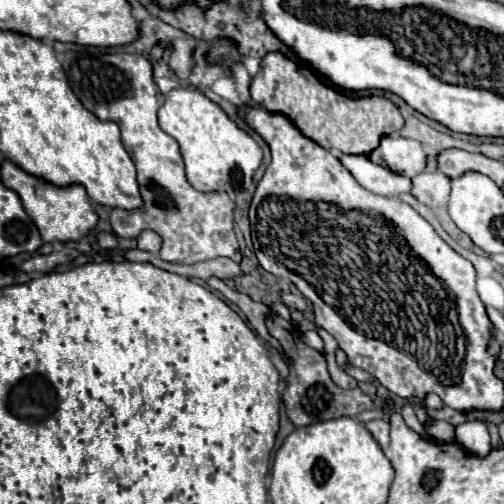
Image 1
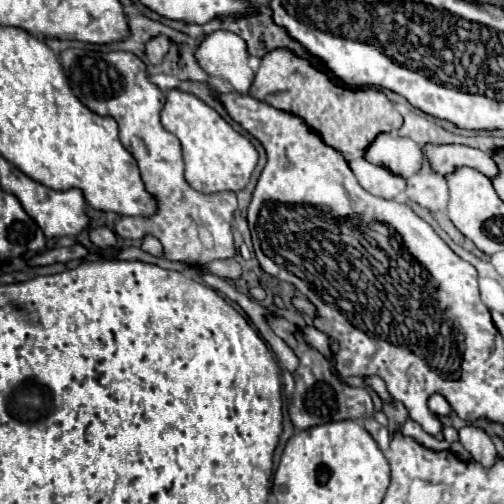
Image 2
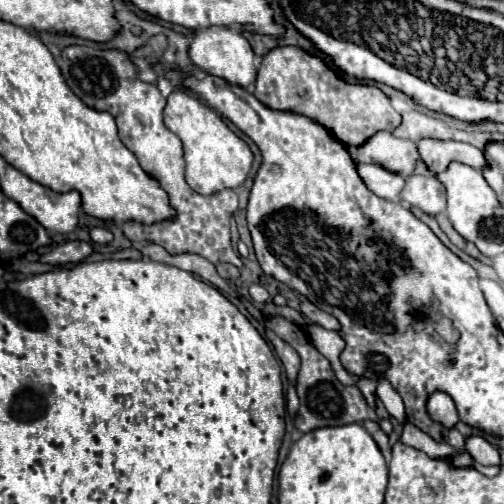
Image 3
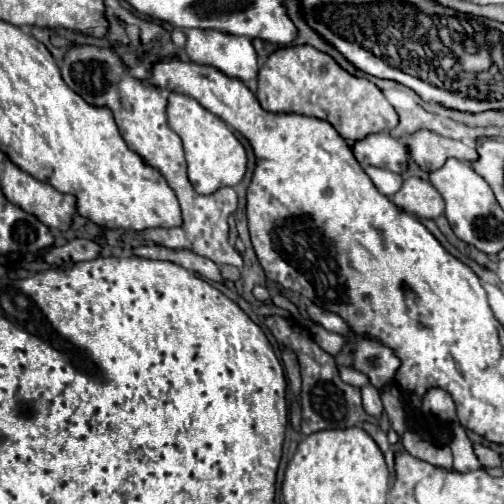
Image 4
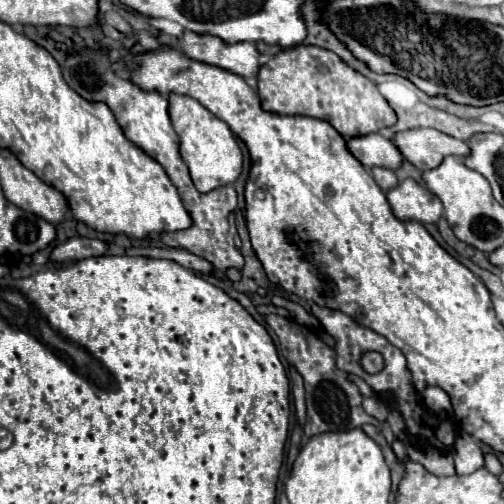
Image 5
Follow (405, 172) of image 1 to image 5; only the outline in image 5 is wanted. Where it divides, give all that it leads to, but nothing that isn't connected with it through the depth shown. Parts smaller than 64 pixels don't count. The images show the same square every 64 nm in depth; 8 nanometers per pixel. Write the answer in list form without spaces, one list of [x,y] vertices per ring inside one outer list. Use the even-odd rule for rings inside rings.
[[[378,132],[346,140],[346,148],[366,168],[382,166],[382,168],[396,170],[396,168],[400,168],[400,164],[404,160],[402,154],[398,152],[398,148],[394,146],[394,142],[380,136]]]

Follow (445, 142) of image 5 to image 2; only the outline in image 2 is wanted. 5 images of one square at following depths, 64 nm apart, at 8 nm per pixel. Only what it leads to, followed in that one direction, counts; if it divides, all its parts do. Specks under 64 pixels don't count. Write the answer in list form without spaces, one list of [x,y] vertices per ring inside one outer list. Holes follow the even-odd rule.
[[[424,144],[422,152],[426,154],[432,170],[436,170],[438,174],[450,174],[460,166],[476,168],[478,172],[482,172],[490,178],[496,176],[496,172],[498,172],[492,156],[478,150],[478,148],[472,148],[472,146],[464,146],[464,144]]]

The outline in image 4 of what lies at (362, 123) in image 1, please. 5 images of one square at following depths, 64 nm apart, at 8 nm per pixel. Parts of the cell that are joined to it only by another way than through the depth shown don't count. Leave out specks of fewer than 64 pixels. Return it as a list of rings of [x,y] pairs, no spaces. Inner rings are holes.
[[[286,46],[272,52],[260,68],[256,96],[260,106],[268,112],[294,112],[326,120],[348,142],[362,140],[374,132],[392,130],[392,126],[398,124],[396,110],[392,110],[376,84],[346,72],[330,54],[312,46]]]

